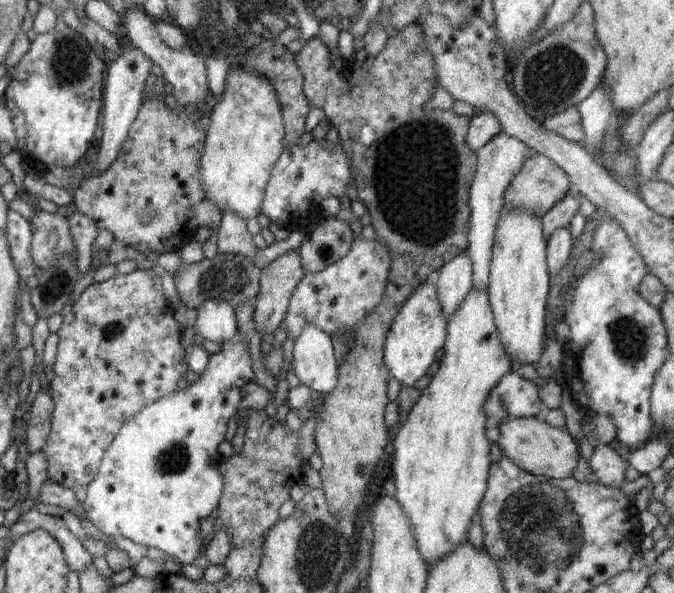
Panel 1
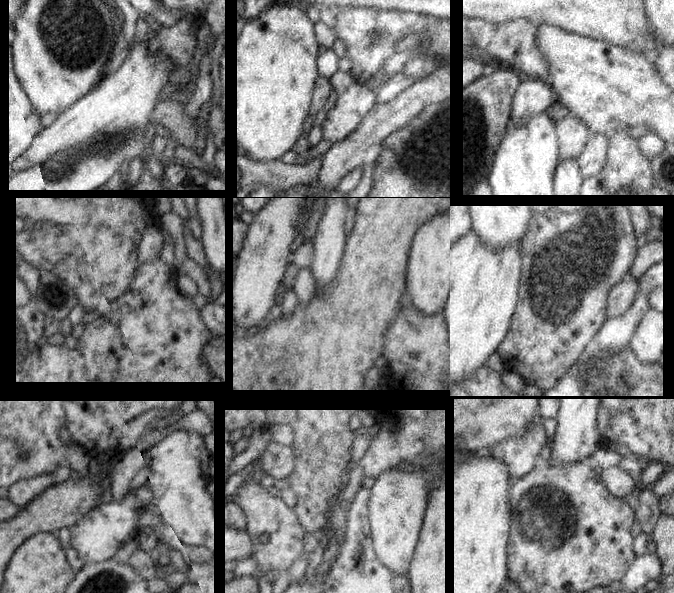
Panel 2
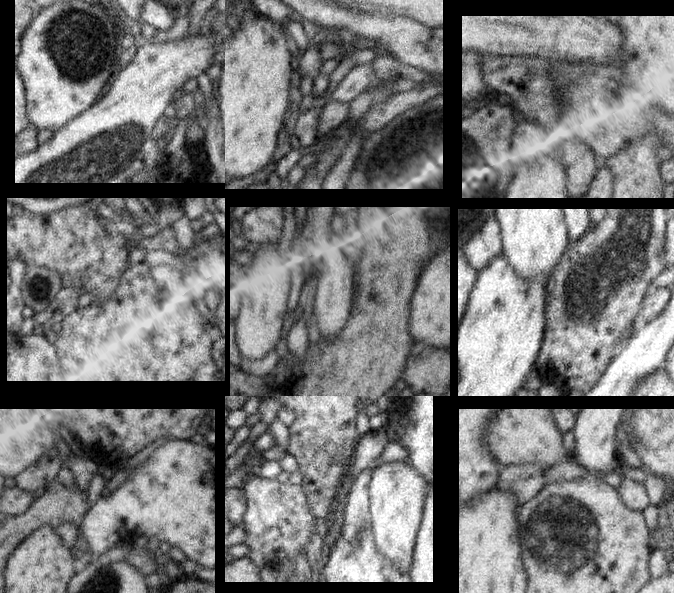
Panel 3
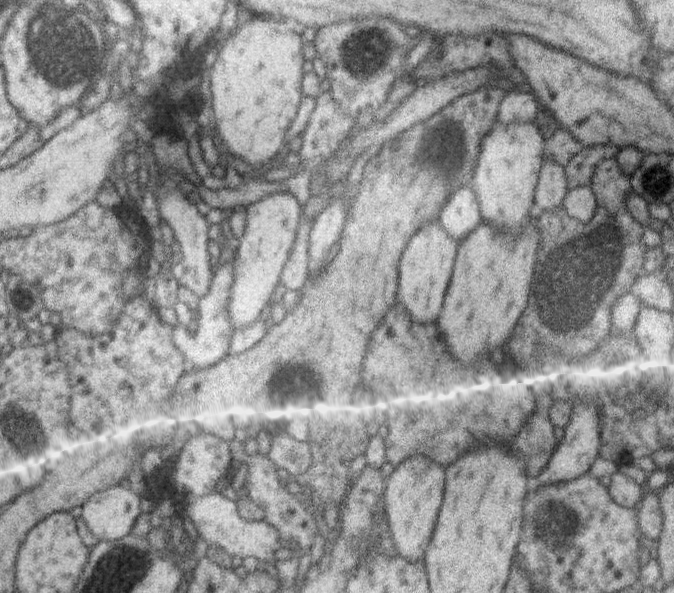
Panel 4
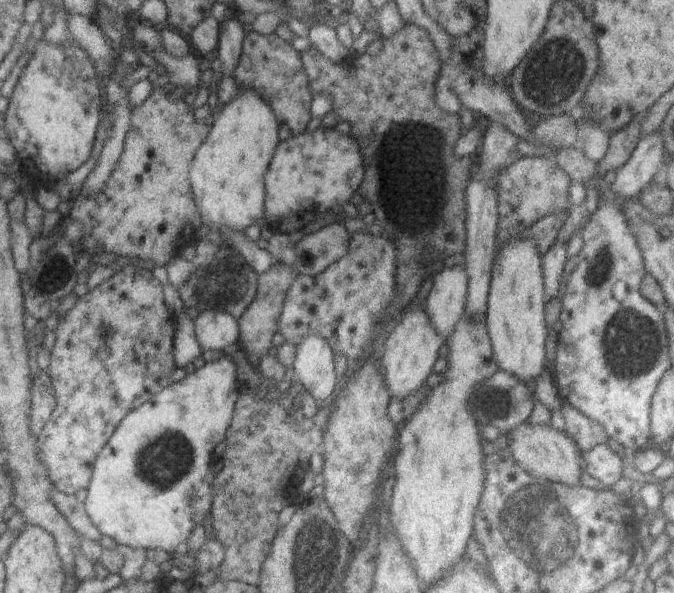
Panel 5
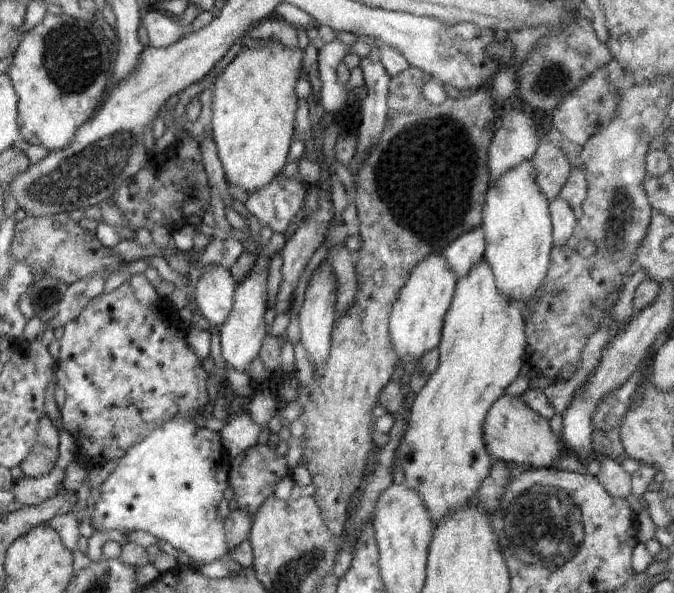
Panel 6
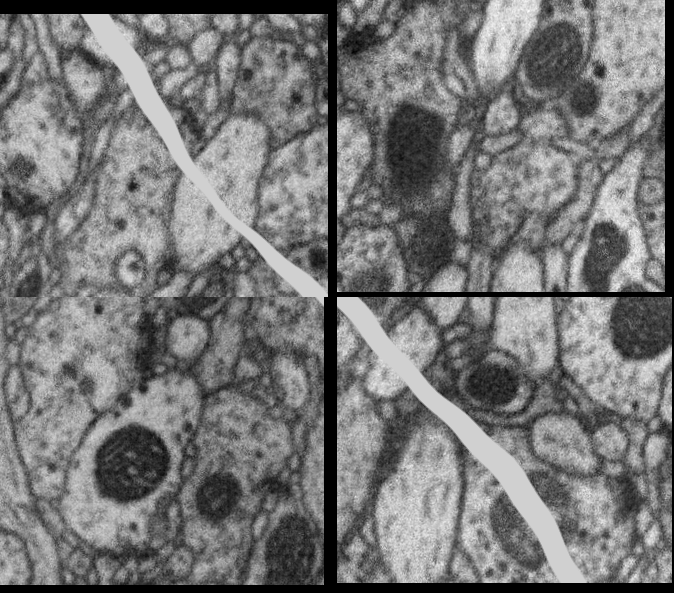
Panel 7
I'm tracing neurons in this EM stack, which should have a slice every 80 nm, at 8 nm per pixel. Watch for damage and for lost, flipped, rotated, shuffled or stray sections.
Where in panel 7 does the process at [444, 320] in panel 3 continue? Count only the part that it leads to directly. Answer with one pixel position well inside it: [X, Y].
[412, 345]

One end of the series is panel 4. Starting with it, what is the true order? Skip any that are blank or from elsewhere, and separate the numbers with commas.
4, 2, 3, 6, 1, 5, 7

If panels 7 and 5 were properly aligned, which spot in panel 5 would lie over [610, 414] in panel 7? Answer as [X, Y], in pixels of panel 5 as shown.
[598, 436]

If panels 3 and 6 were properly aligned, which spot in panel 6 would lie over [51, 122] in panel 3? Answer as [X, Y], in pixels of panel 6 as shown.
[44, 132]

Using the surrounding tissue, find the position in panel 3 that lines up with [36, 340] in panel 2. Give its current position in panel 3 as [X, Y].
[14, 332]

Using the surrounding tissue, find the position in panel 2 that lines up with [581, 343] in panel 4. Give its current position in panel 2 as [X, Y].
[571, 337]

